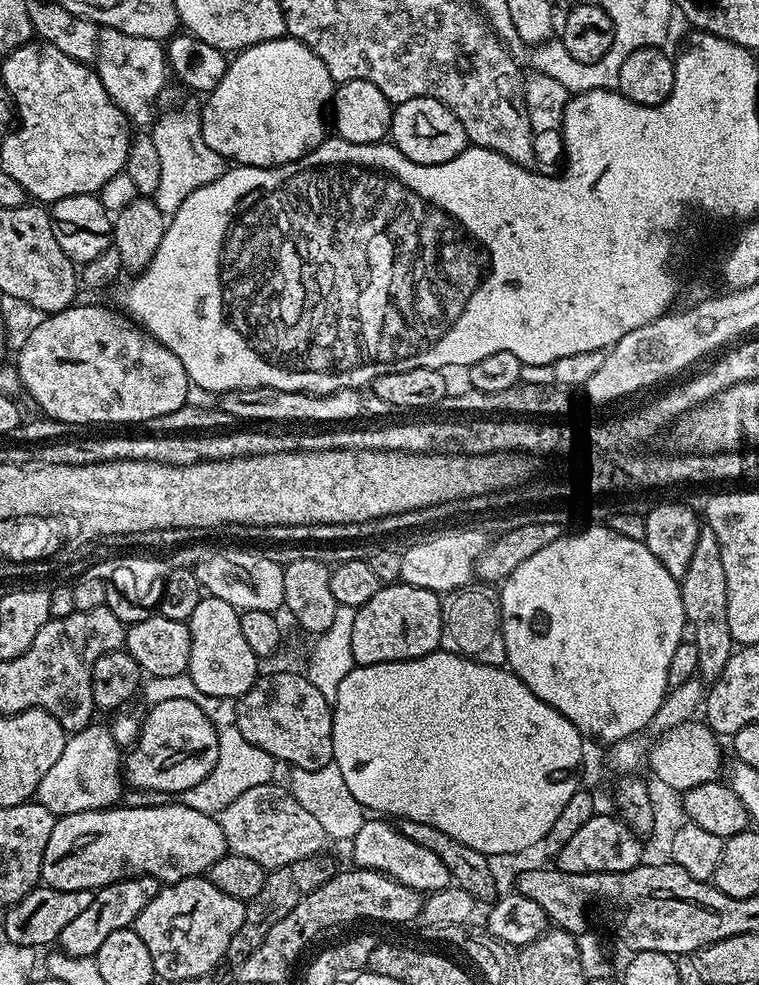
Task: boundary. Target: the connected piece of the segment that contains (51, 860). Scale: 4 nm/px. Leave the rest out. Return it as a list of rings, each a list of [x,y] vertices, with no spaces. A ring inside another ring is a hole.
[[[167,802],[158,806],[125,808],[109,806],[96,812],[79,812],[57,819],[50,842],[46,842],[46,854],[42,854],[41,881],[54,890],[86,890],[92,892],[105,888],[127,876],[149,876],[161,885],[176,884],[191,876],[203,877],[208,869],[229,853],[226,836],[215,815],[199,813],[184,804]]]

